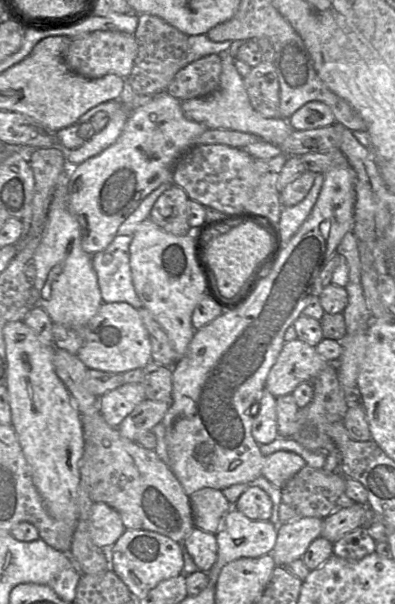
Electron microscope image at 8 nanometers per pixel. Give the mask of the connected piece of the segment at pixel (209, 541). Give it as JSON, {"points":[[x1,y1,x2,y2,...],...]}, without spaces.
{"points":[[194,527,181,543,202,572,208,572,217,560,215,534]]}

